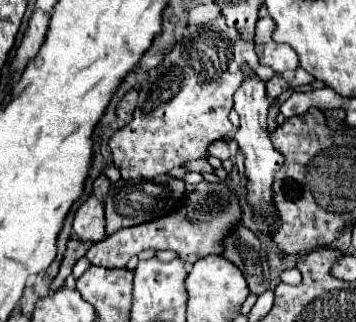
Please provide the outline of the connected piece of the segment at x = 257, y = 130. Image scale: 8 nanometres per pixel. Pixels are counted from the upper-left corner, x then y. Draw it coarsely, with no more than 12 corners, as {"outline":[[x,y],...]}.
{"outline":[[243,64],[233,110],[247,200],[263,218],[283,156],[267,134],[265,82]]}

